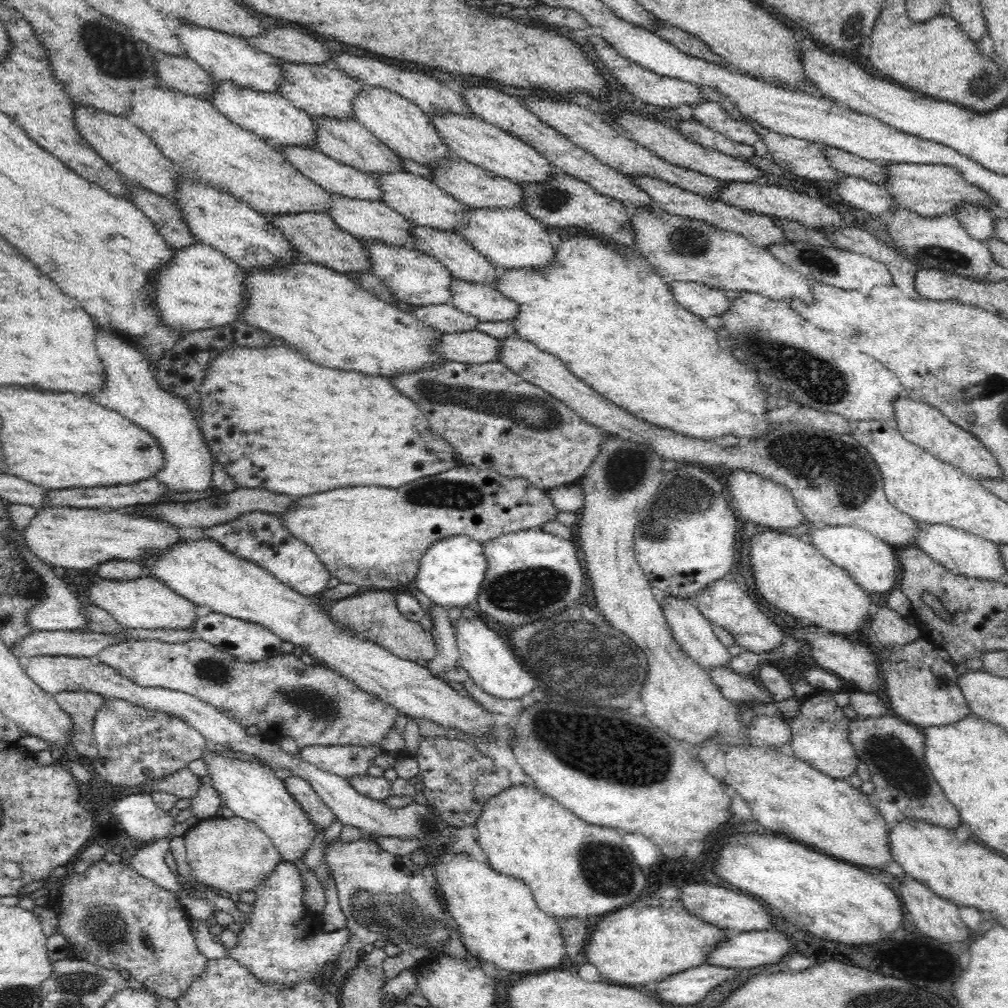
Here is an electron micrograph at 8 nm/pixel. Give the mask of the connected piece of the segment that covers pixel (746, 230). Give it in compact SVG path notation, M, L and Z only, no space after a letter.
M630 175L629 179L640 189L643 190L652 203L658 206L658 210L668 214L674 214L683 218L708 222L716 226L719 230L732 232L740 237L748 239L748 242L766 248L772 243L787 243L788 238L784 231L776 226L770 216L752 213L748 210L741 210L736 206L728 205L720 200L703 198L700 194L694 194L692 191L684 190L668 182L650 176Z

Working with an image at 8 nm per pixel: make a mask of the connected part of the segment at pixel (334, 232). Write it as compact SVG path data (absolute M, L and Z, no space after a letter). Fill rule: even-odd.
M300 213L267 216L270 224L280 229L285 240L295 248L308 263L321 265L339 273L370 272L370 257L365 249L364 239L340 231L334 220L325 213Z

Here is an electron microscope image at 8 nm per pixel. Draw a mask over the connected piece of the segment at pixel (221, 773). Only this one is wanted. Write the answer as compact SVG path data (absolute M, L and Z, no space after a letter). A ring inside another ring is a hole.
M217 752L204 754L201 758L208 766L207 776L212 778L209 784L216 789L221 802L224 802L234 813L234 817L244 818L249 822L256 823L272 839L272 843L280 851L286 862L296 862L296 860L304 858L305 852L313 843L314 837L323 829L308 819L308 815L304 813L302 806L297 804L296 799L288 794L284 781L274 775L273 769L262 765L260 761L240 761L238 758L226 757L226 755L220 755Z

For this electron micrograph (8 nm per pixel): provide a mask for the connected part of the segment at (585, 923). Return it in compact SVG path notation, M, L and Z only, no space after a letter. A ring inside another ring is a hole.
M603 915L584 918L580 916L554 918L556 924L560 926L560 934L564 936L564 952L570 964L576 964L574 956L580 954L584 942L588 940L588 934L602 917Z

